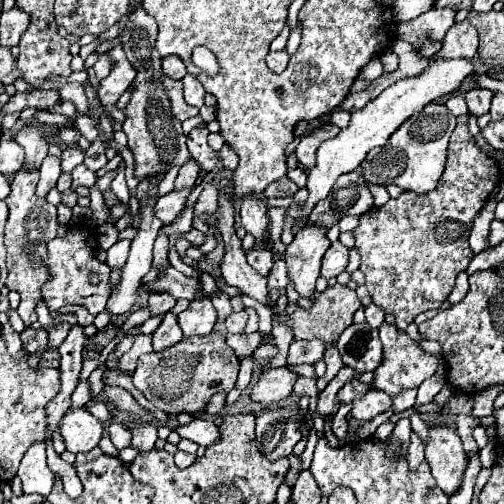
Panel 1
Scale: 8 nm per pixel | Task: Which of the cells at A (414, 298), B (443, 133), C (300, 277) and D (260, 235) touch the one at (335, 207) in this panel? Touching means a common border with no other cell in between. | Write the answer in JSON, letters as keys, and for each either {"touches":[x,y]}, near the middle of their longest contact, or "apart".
{"A":{"touches":[366,211]},"B":{"touches":[362,175]},"C":{"touches":[316,226]},"D":"apart"}

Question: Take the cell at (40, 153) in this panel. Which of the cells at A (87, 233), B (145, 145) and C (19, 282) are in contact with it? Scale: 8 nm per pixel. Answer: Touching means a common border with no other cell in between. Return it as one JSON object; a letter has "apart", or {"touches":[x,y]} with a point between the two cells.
{"A":"apart","B":"apart","C":{"touches":[30,167]}}

